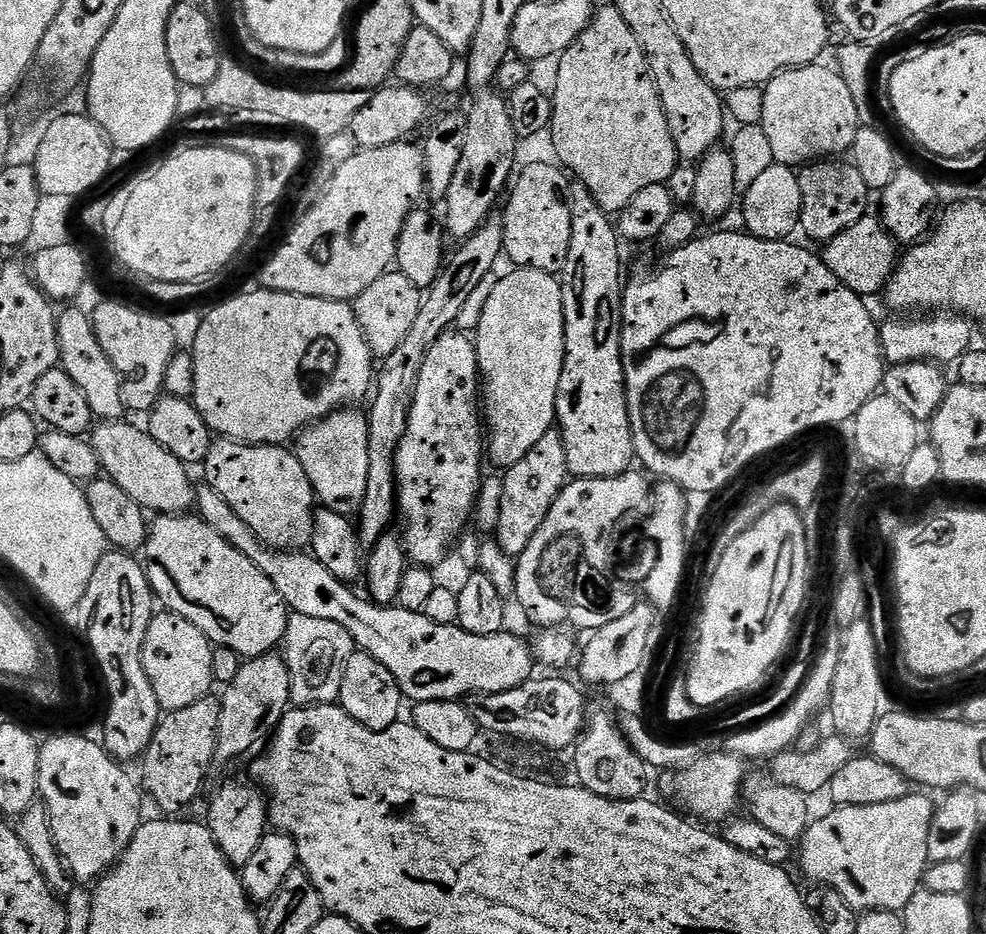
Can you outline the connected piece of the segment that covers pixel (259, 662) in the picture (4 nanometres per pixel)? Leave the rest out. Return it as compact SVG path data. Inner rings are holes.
M283 655L254 656L241 663L234 682L223 685L222 692L224 696L219 697L218 746L214 754L217 769L226 767L235 756L246 755L251 748L259 749L276 731L280 719L292 704L290 670Z

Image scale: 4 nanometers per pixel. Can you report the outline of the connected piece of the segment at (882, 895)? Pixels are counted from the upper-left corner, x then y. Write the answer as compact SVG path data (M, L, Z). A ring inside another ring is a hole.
M909 794L894 802L878 802L874 806L836 806L831 810L829 816L813 819L799 841L798 860L800 856L800 868L805 878L813 880L813 885L837 891L857 913L903 913L910 898L914 898L921 887L924 871L930 863L928 839L934 815L931 802L924 796Z

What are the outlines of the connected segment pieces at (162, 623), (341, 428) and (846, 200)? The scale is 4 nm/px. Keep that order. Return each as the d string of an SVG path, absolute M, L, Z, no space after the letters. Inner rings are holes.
M160 610L155 613L146 630L142 662L146 670L146 678L150 678L150 686L154 686L154 694L158 698L164 712L183 710L185 706L194 706L194 702L205 699L214 688L213 643L194 626L194 622L186 622L177 612Z
M345 406L330 413L315 424L309 424L294 441L294 451L298 462L302 462L302 470L306 470L306 478L310 478L310 486L316 491L316 499L323 507L334 510L349 518L359 513L366 495L367 479L370 471L370 438L368 437L368 416L356 406Z
M825 158L819 162L805 164L798 172L798 186L802 186L799 231L805 232L812 240L833 240L838 234L842 234L842 230L854 226L854 222L869 215L870 190L862 179L862 174L858 174L851 162L840 158Z

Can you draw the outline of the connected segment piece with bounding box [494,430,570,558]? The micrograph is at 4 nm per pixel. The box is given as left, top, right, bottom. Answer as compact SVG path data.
M559 431L548 432L546 438L541 438L519 462L514 462L514 466L510 466L503 473L503 476L504 485L500 488L500 509L496 512L494 540L506 555L519 558L526 550L526 546L530 546L530 538L534 538L534 534L538 534L538 526L542 526L542 522L546 522L546 518L550 514L550 506L554 506L558 494L562 494L565 484L569 483L570 480L566 450Z

